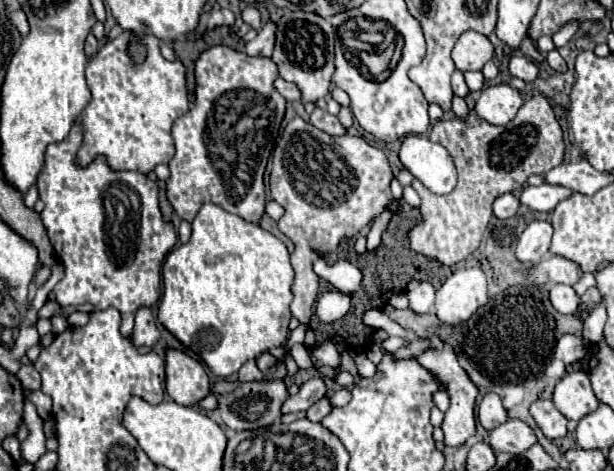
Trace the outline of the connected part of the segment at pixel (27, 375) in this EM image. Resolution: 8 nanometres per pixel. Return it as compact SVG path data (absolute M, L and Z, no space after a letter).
M23 364L17 372L21 384L25 390L39 390L41 388L41 378L39 372L33 368L33 364Z

